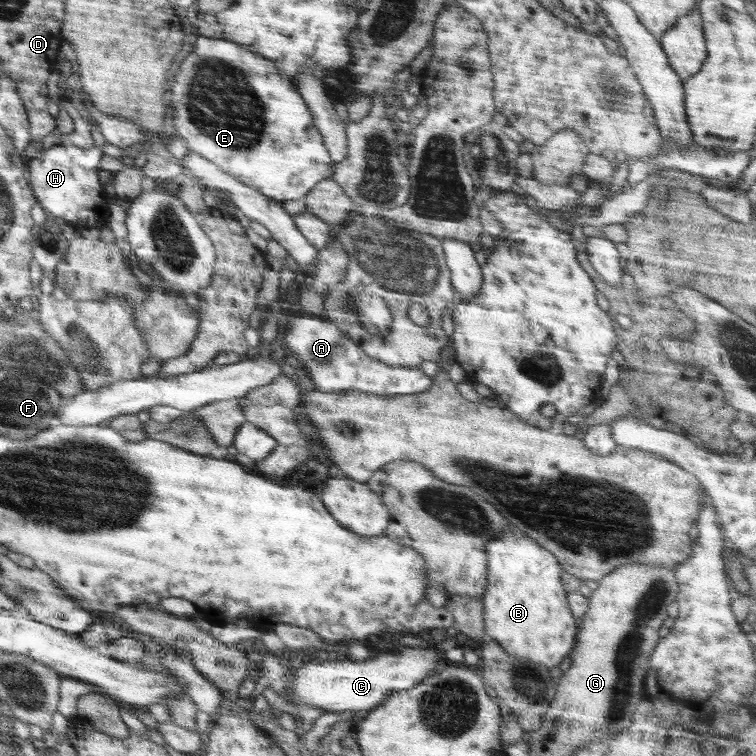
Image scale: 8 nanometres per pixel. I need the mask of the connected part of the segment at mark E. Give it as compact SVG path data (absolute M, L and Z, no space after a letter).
M204 36L195 40L198 42L194 50L184 58L172 86L172 122L176 134L187 142L187 148L278 203L300 200L321 180L332 176L335 163L324 146L323 136L313 126L312 113L298 92L297 85L292 86L288 76L282 76L268 58L230 40L214 40Z

